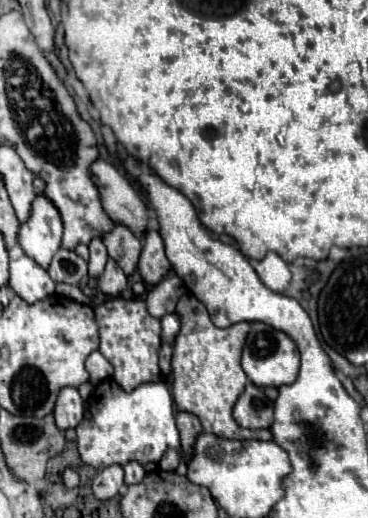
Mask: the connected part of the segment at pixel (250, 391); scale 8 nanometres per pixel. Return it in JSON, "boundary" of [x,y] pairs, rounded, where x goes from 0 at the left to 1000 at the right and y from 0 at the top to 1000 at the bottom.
{"boundary":[[[685,739],[647,766],[636,782],[636,813],[668,828],[734,824],[745,813],[745,778],[717,763],[717,755]]]}

